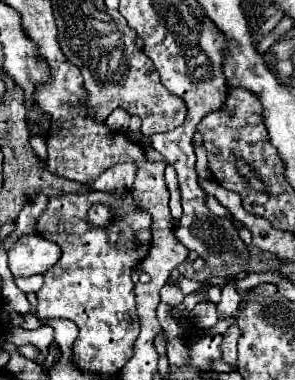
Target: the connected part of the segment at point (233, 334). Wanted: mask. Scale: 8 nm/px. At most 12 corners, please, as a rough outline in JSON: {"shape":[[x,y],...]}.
{"shape":[[230,327],[221,343],[222,360],[237,363],[237,344],[242,332]]}

